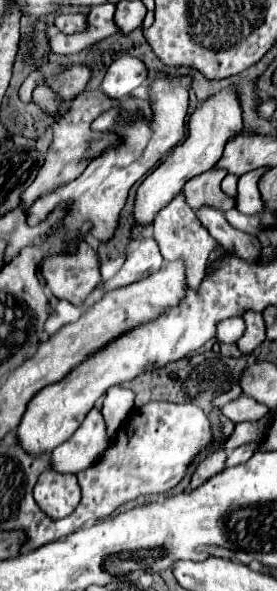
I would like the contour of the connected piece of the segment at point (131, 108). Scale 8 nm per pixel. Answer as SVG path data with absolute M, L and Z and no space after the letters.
M101 90L97 92L87 92L87 94L81 94L75 98L71 110L53 126L53 142L51 146L47 148L47 154L45 154L45 162L43 166L39 168L37 172L37 178L29 184L29 188L21 194L21 202L25 204L25 208L29 208L41 194L45 192L51 192L53 188L61 186L61 184L67 184L69 180L75 180L89 158L101 154L103 150L107 150L109 146L113 146L113 142L117 142L117 136L115 134L99 134L99 132L93 132L91 130L91 122L101 114L105 112L107 108L111 106L121 106L125 114L135 114L135 110L141 110L145 116L151 114L149 110L149 102L147 100L139 100L139 98L125 98L125 100L109 100Z

